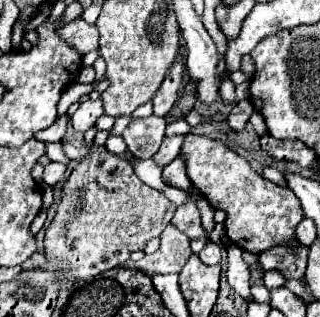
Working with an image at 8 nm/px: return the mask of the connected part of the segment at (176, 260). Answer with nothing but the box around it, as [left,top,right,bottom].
[120,224,191,276]

